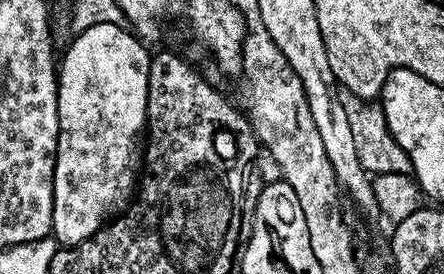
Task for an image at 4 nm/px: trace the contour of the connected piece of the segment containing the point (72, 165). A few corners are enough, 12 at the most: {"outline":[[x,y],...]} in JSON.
{"outline":[[94,25],[58,64],[52,236],[127,209],[150,52]]}

